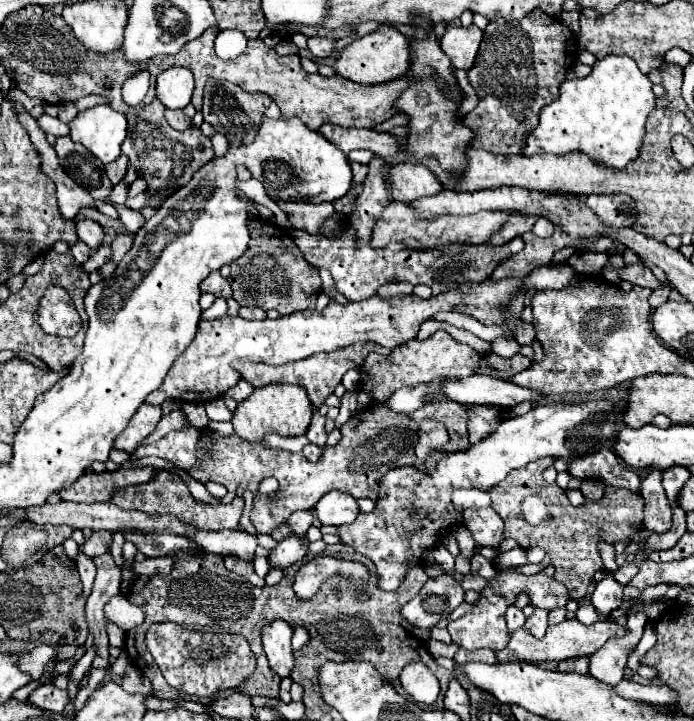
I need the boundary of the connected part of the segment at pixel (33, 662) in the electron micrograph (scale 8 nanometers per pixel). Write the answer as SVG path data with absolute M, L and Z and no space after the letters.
M36 645L34 649L28 649L22 653L18 667L26 675L30 675L30 681L36 681L42 675L42 671L50 659L56 659L54 647L52 645Z

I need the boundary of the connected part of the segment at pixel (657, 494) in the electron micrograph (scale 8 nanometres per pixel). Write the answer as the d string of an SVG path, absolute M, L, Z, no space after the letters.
M652 469L642 481L644 497L644 529L652 533L666 533L672 527L672 507L662 487L660 469Z

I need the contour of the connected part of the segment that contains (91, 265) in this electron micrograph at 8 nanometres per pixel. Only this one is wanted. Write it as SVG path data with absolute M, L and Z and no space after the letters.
M102 245L102 247L98 247L96 249L96 253L88 259L88 263L86 265L82 265L86 271L96 271L96 269L100 269L104 263L108 263L112 259L112 249L108 247L108 245Z

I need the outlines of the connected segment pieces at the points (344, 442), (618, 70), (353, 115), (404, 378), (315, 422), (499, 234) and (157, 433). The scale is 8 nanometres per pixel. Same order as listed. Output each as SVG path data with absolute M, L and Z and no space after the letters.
M440 403L440 405L424 405L422 409L408 413L392 413L388 407L366 407L354 413L340 429L342 439L334 447L326 447L322 451L320 461L308 463L302 453L290 453L284 449L272 449L256 443L242 441L236 435L218 435L212 429L200 431L200 441L196 449L196 463L188 471L188 475L200 483L220 483L228 491L252 491L258 493L262 479L276 477L278 479L278 497L264 497L262 505L254 505L250 513L250 521L258 533L272 533L280 527L294 511L314 509L318 499L328 491L346 491L354 499L368 497L372 501L378 499L378 483L380 479L394 469L396 451L414 451L416 447L416 427L422 419L432 417L442 421L448 427L450 437L466 437L466 409L458 403Z
M608 55L594 63L588 77L566 79L560 85L560 97L540 111L540 123L526 137L522 153L566 155L580 151L592 157L594 163L624 169L638 155L646 117L654 109L654 101L652 83L636 63L628 55Z
M208 27L198 39L188 41L176 55L158 55L142 63L142 69L148 69L152 79L150 79L150 91L146 101L154 99L154 81L156 75L168 67L188 67L194 73L196 79L196 89L194 89L194 99L192 105L196 111L202 109L202 93L204 93L204 83L208 77L214 79L226 79L238 87L242 87L248 93L266 93L274 99L274 103L282 111L282 119L298 117L302 119L310 129L318 129L324 123L340 125L340 127L374 127L384 121L388 121L394 111L394 103L400 97L400 93L408 87L408 79L392 79L380 85L360 85L354 81L348 81L344 77L322 77L322 75L308 75L302 65L298 55L288 55L282 57L278 55L272 47L266 47L262 39L250 39L248 47L242 55L236 59L224 61L216 57L214 53L214 39L218 35L218 27Z
M436 331L432 337L418 341L412 339L404 343L404 347L392 349L392 355L384 357L378 353L370 353L360 367L358 391L368 391L374 401L386 401L394 391L402 387L416 387L418 383L430 383L436 377L468 377L476 373L480 363L480 355L462 343L456 343L446 331Z
M312 413L312 423L310 423L308 433L306 433L308 441L318 445L318 447L324 447L326 445L326 437L328 437L328 433L324 431L324 421L326 419L320 413Z
M510 215L510 219L488 239L488 245L502 245L508 243L510 239L524 235L528 231L532 231L536 223L536 217L528 217L528 215Z
M172 411L170 415L164 415L162 419L160 419L160 423L156 425L156 429L140 443L140 445L150 445L150 443L156 443L156 441L160 441L166 433L170 433L170 431L176 431L176 429L180 429L180 427L184 427L184 421L186 421L186 415L182 413L182 411Z

